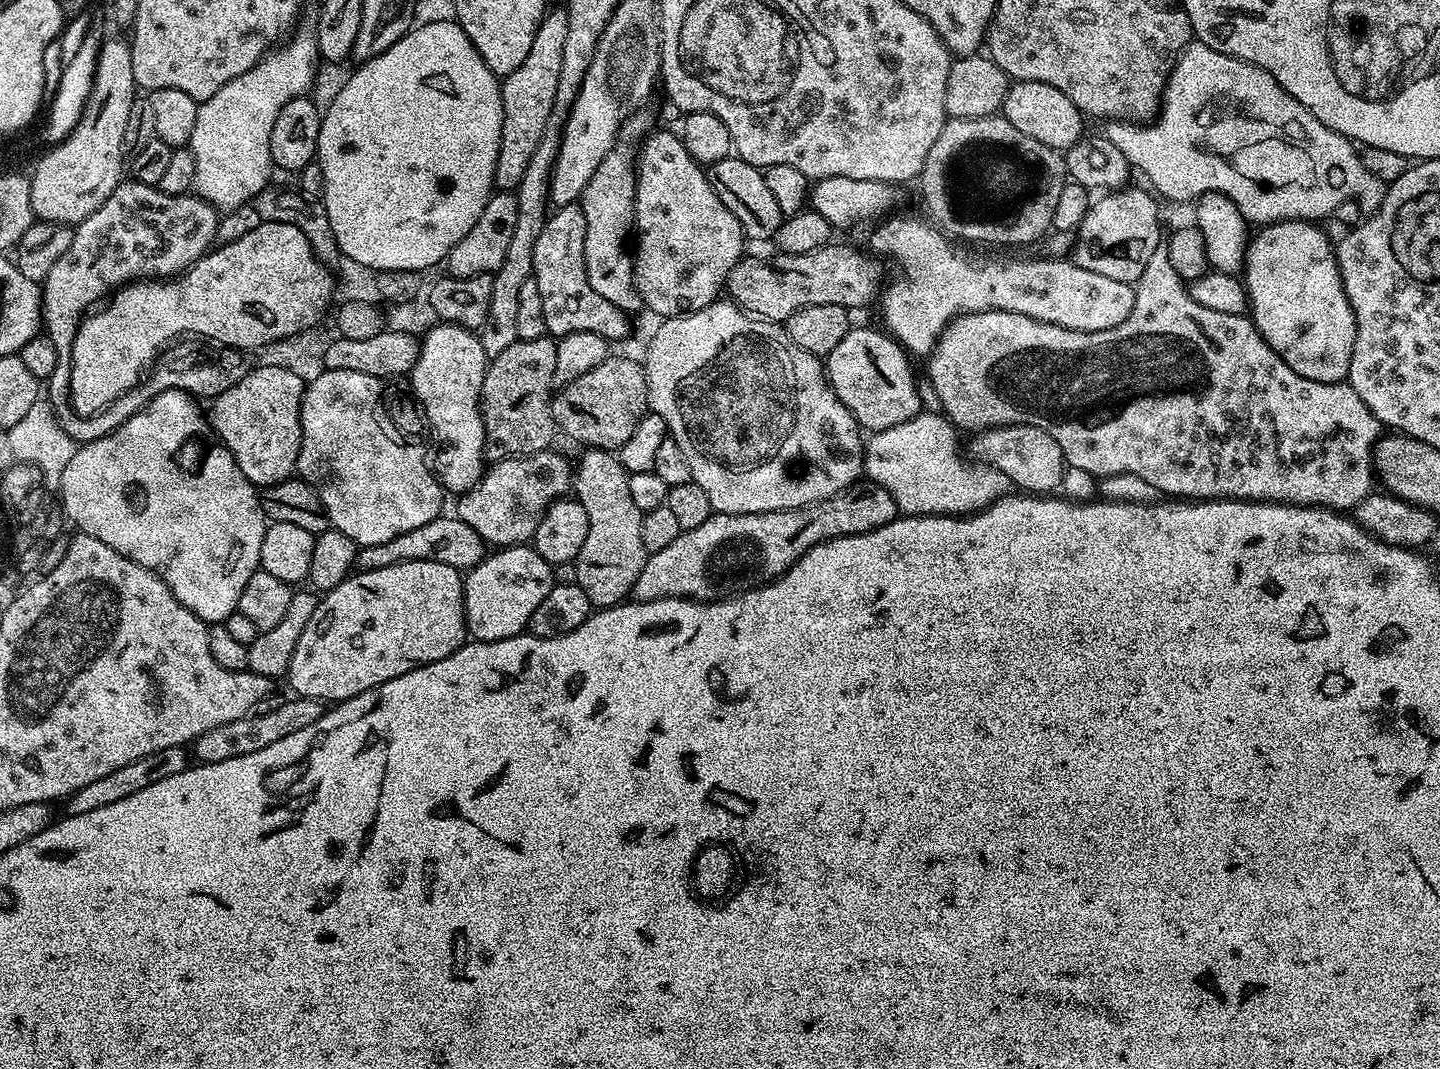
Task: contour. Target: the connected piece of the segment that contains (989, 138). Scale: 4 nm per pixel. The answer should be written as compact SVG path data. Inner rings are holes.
M1002 114L949 119L942 134L938 134L938 142L934 142L926 158L926 166L918 177L920 196L928 207L927 215L939 222L945 233L970 242L968 240L976 236L976 216L984 216L980 228L985 238L996 244L1032 244L1044 231L1049 231L1052 228L1054 205L1065 183L1063 155L1057 149L1030 138L1030 134L1022 134L1018 126L1010 126Z

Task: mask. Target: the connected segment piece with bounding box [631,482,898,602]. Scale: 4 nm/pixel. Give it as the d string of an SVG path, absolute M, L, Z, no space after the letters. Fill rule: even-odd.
M857 482L828 500L819 500L803 508L786 508L783 512L755 512L754 514L722 514L717 512L702 526L685 528L670 546L651 553L642 566L642 574L638 574L638 582L634 582L631 599L650 602L662 596L676 596L679 600L699 600L711 602L727 600L728 597L758 588L762 584L771 584L788 572L797 560L800 560L814 546L823 540L833 540L839 536L866 534L870 530L878 530L878 526L886 526L897 519L898 509L894 498L882 486L871 482Z

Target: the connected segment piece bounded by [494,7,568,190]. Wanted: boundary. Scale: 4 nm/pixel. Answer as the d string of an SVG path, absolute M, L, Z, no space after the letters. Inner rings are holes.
M563 7L554 8L545 11L538 34L534 34L534 43L530 45L530 54L526 54L522 66L503 77L500 85L502 138L494 170L495 187L500 190L515 190L522 182L522 174L526 174L526 166L530 166L530 157L534 150L538 150L542 130L546 130L546 118L550 118L550 110L554 110L558 74L562 71L562 50L566 47L568 29L567 11Z

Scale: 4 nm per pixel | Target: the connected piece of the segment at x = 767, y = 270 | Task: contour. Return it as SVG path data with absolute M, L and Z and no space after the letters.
M829 242L810 254L771 254L765 258L745 255L730 270L727 295L753 317L773 322L788 320L802 306L833 304L849 310L864 308L877 299L882 288L877 261L871 255L863 256L836 243Z

